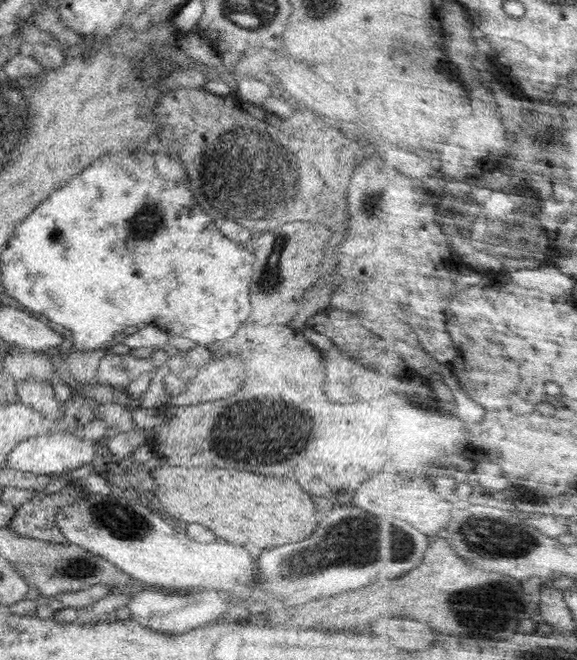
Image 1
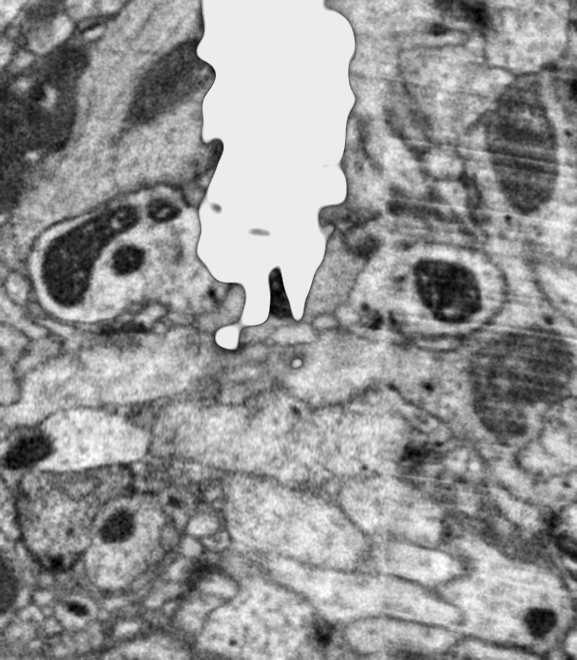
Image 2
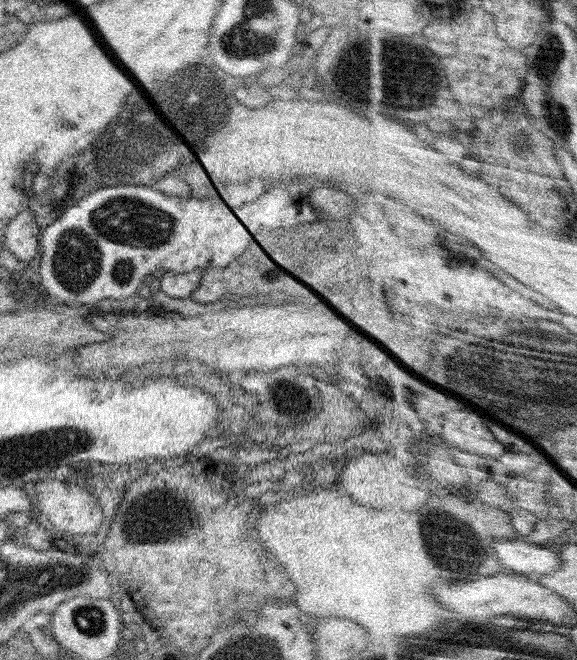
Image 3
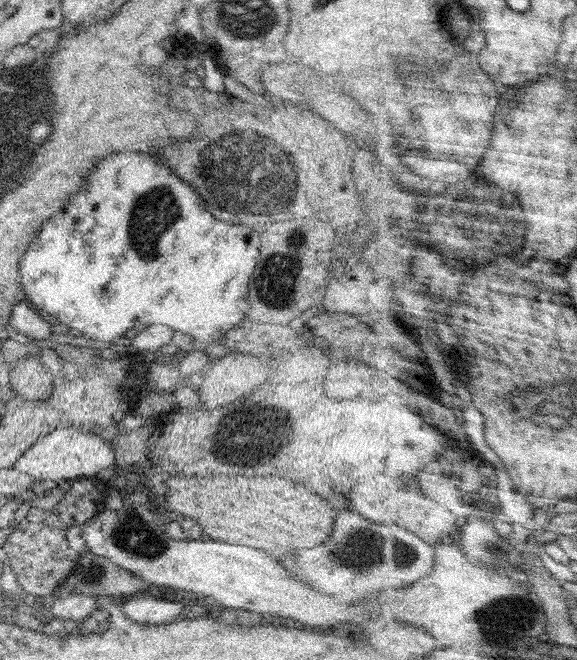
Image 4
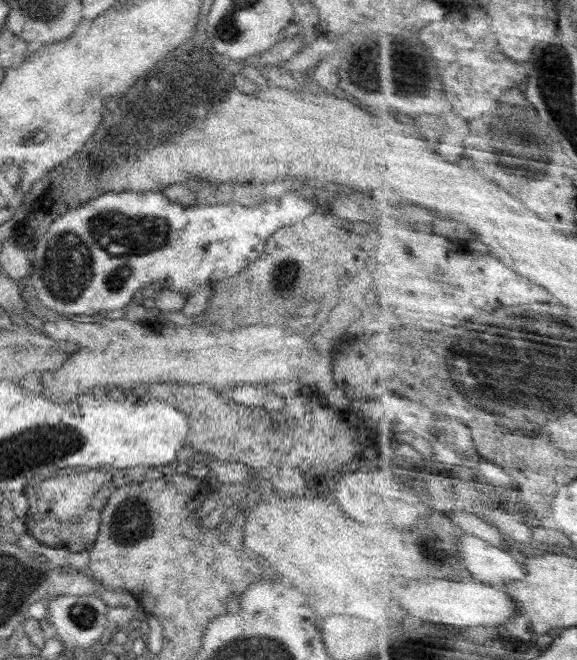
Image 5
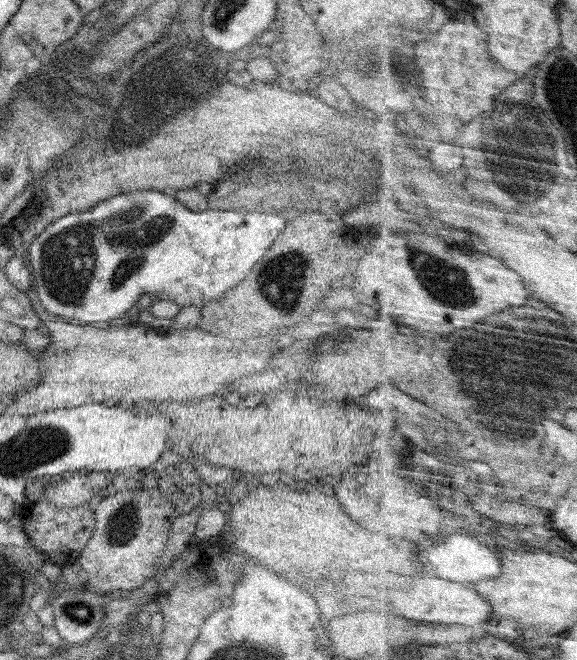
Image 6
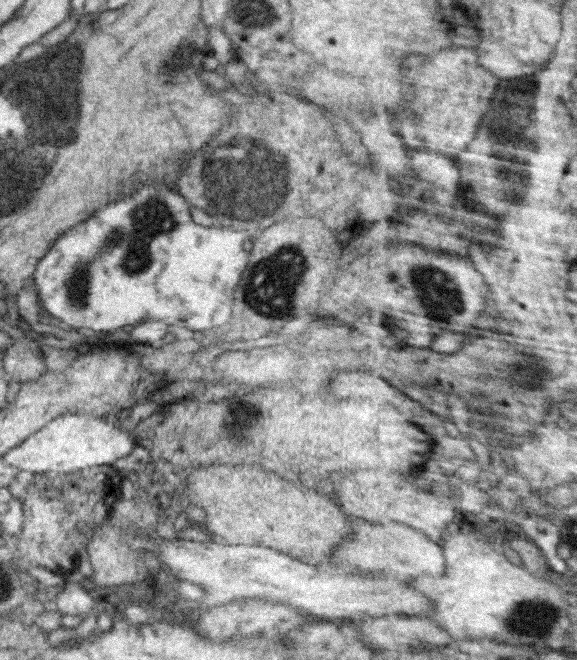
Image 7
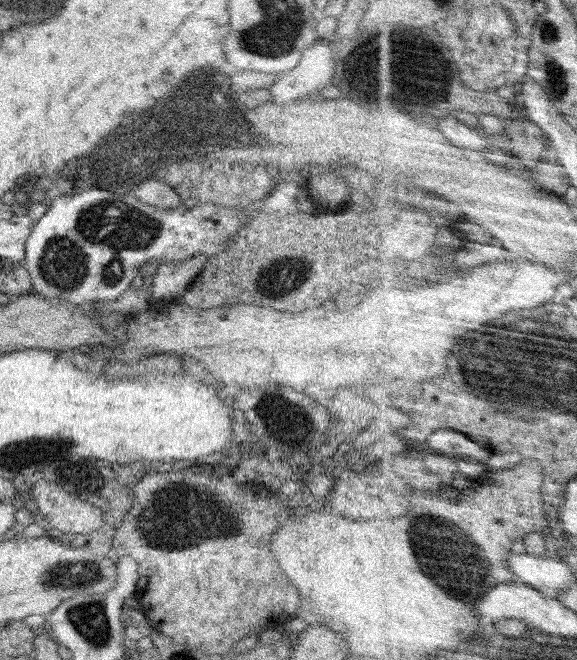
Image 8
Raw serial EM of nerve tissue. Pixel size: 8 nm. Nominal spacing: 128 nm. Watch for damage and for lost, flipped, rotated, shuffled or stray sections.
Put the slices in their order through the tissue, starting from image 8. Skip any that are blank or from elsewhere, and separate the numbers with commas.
8, 3, 5, 6, 2, 7, 4, 1

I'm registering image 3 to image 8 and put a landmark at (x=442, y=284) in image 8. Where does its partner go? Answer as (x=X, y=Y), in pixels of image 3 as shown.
(x=437, y=293)

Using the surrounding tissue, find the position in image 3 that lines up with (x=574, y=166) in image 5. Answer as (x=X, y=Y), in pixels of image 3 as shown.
(x=573, y=179)

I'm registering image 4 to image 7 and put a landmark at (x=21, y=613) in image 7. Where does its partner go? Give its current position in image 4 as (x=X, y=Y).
(x=19, y=625)

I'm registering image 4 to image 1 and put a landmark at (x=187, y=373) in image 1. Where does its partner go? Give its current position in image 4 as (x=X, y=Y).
(x=187, y=379)

